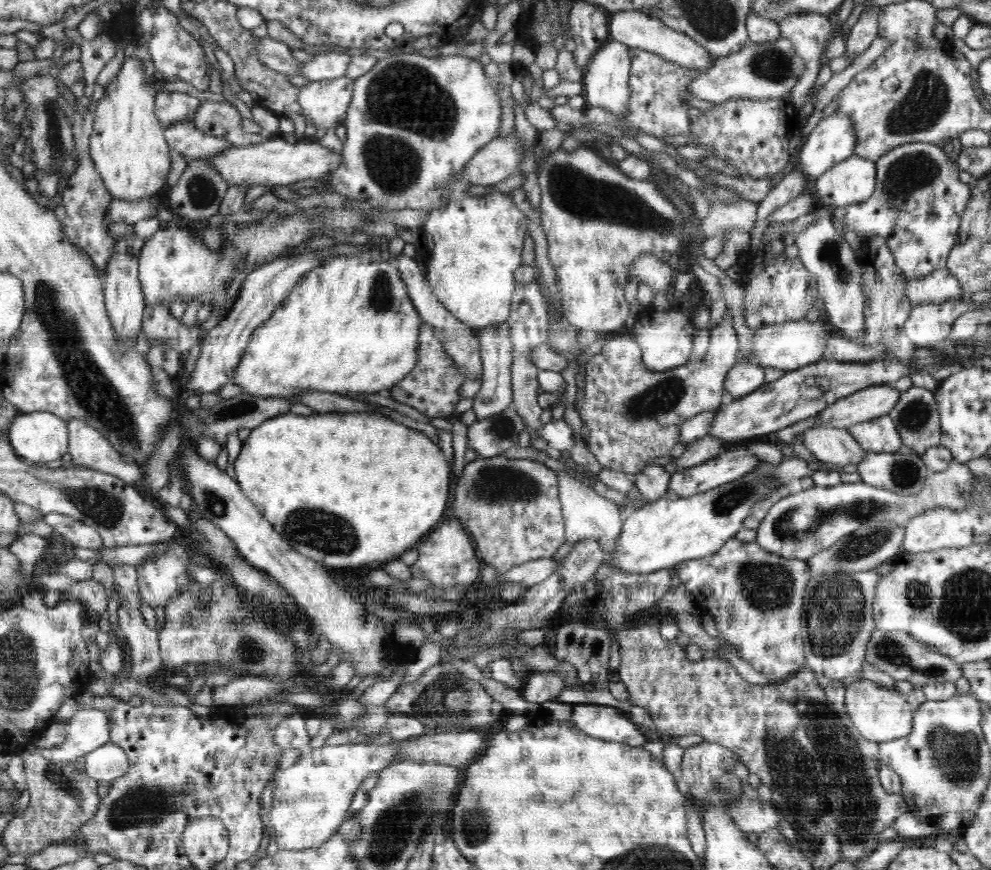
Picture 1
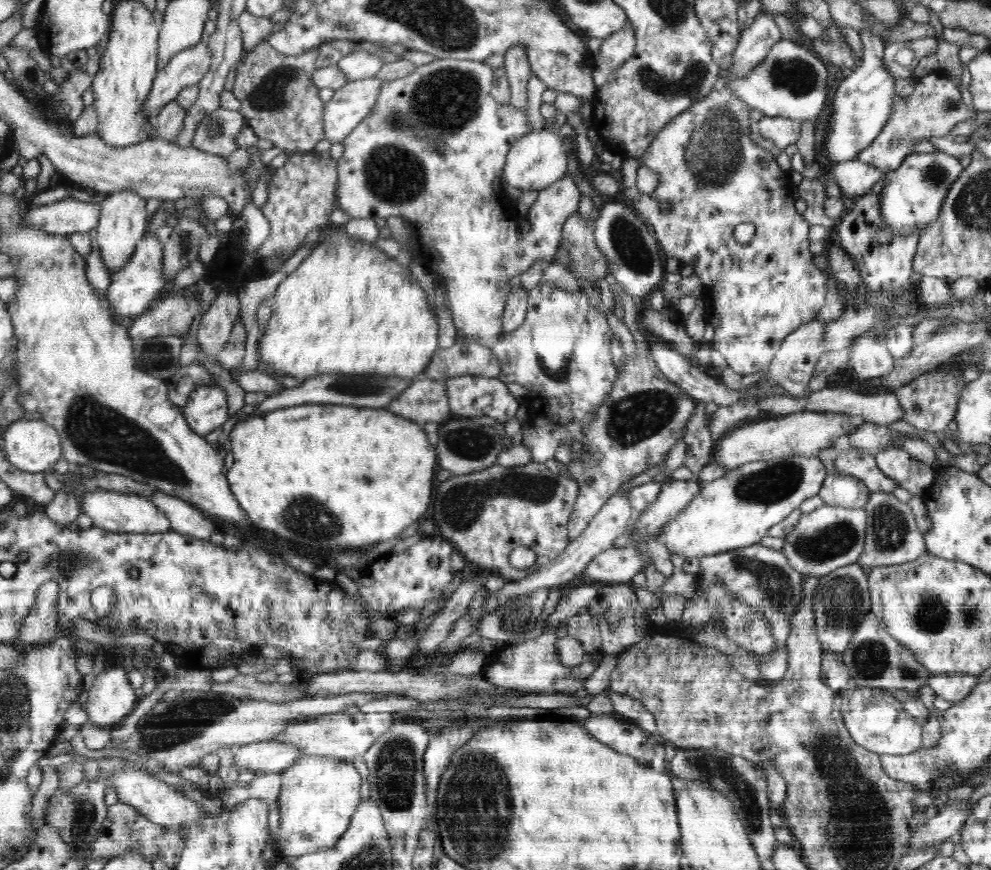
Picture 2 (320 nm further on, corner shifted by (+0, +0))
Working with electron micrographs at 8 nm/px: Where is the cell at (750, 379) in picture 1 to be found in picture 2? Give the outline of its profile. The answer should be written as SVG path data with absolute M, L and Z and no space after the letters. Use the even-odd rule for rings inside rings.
M815 318L794 330L792 334L789 334L788 339L783 339L780 348L772 359L771 366L768 371L764 372L766 379L778 383L789 396L796 398L808 396L811 393L808 389L810 378L814 374L816 363L825 352L822 349L822 338L824 338L824 332L826 332L826 329L824 329L826 324L827 322L824 322L824 320Z

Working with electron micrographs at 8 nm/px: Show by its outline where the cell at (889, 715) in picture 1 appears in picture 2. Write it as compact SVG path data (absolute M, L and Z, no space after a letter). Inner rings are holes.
M856 687L839 694L844 724L852 740L876 754L902 756L921 748L923 724L906 712L904 704L890 691L874 687Z

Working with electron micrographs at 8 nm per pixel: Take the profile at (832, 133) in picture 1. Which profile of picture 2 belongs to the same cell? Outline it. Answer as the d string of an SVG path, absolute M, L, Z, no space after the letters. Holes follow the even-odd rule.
M867 10L864 13L866 28L862 30L863 56L853 68L853 73L841 82L834 97L834 113L831 119L831 134L826 141L827 158L831 165L857 159L859 153L865 150L890 121L896 95L895 79L884 64L885 44L879 34L871 32L871 28L880 23Z

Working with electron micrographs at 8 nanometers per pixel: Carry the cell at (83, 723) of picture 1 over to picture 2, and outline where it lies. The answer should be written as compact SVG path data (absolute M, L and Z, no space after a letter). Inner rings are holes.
M116 663L105 666L101 673L95 675L85 712L90 724L100 730L112 731L120 727L124 716L133 712L137 702L128 672L122 664Z

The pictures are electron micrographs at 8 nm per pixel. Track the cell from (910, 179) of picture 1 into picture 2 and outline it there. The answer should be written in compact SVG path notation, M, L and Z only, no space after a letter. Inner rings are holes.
M941 151L930 152L930 154L910 154L898 169L888 171L882 178L884 186L880 192L880 208L884 223L890 226L895 234L920 234L924 232L926 226L930 226L936 218L940 218L938 214L942 212L942 201L950 186L963 170L958 158Z

